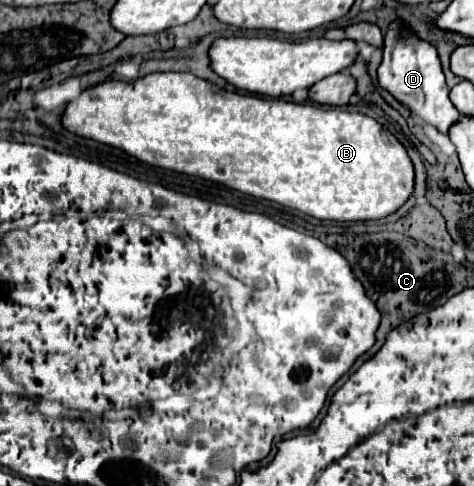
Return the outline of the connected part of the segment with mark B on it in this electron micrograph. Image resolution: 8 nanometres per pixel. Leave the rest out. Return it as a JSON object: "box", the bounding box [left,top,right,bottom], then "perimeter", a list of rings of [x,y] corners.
{"box":[64,73,414,221],"perimeter":[[[152,73],[134,83],[104,81],[70,101],[64,127],[80,137],[124,149],[136,159],[222,183],[246,195],[298,209],[316,219],[368,221],[396,213],[414,193],[414,165],[404,145],[376,119],[340,109],[318,109],[222,89],[192,73]]]}

